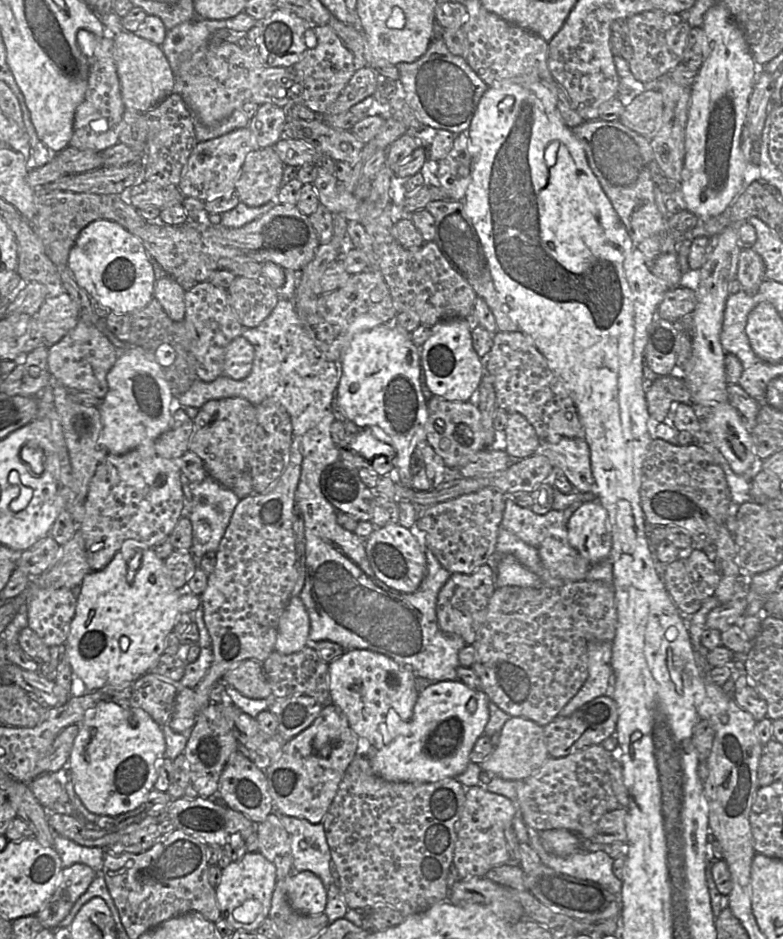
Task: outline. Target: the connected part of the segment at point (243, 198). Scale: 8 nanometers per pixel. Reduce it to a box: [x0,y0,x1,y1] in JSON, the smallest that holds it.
[235,146,284,207]

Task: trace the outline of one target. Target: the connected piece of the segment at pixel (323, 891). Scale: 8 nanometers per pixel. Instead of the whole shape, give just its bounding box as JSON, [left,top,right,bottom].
[285,871,327,915]

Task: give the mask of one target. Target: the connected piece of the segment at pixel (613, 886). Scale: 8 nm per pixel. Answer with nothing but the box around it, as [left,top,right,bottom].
[527,827,622,895]

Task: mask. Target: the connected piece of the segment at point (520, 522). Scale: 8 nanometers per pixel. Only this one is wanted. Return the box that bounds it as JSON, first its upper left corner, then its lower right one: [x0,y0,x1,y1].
[502,496,584,547]

